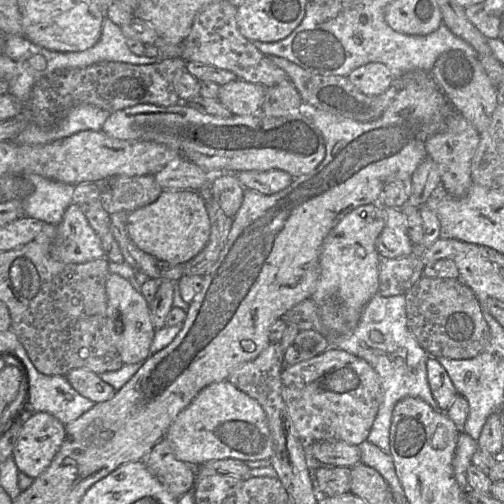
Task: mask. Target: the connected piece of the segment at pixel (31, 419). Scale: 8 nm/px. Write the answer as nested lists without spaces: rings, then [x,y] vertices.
[[[31,412],[23,422],[13,459],[19,471],[35,479],[51,464],[65,438],[65,425],[47,412]]]

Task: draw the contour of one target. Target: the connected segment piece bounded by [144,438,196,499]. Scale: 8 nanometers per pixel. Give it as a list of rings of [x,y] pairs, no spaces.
[[[162,438],[144,462],[156,479],[177,499],[194,486],[196,470],[176,458],[171,443]]]

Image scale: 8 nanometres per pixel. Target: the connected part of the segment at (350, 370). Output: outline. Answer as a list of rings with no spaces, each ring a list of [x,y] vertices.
[[[330,346],[314,358],[294,365],[285,364],[280,377],[282,396],[288,414],[297,434],[305,443],[344,441],[358,446],[367,439],[383,400],[383,388],[378,374],[365,360]]]

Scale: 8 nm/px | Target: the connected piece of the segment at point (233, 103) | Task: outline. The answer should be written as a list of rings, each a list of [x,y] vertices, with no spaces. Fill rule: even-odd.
[[[236,79],[220,86],[217,100],[232,115],[249,116],[257,114],[266,93],[266,87]]]

